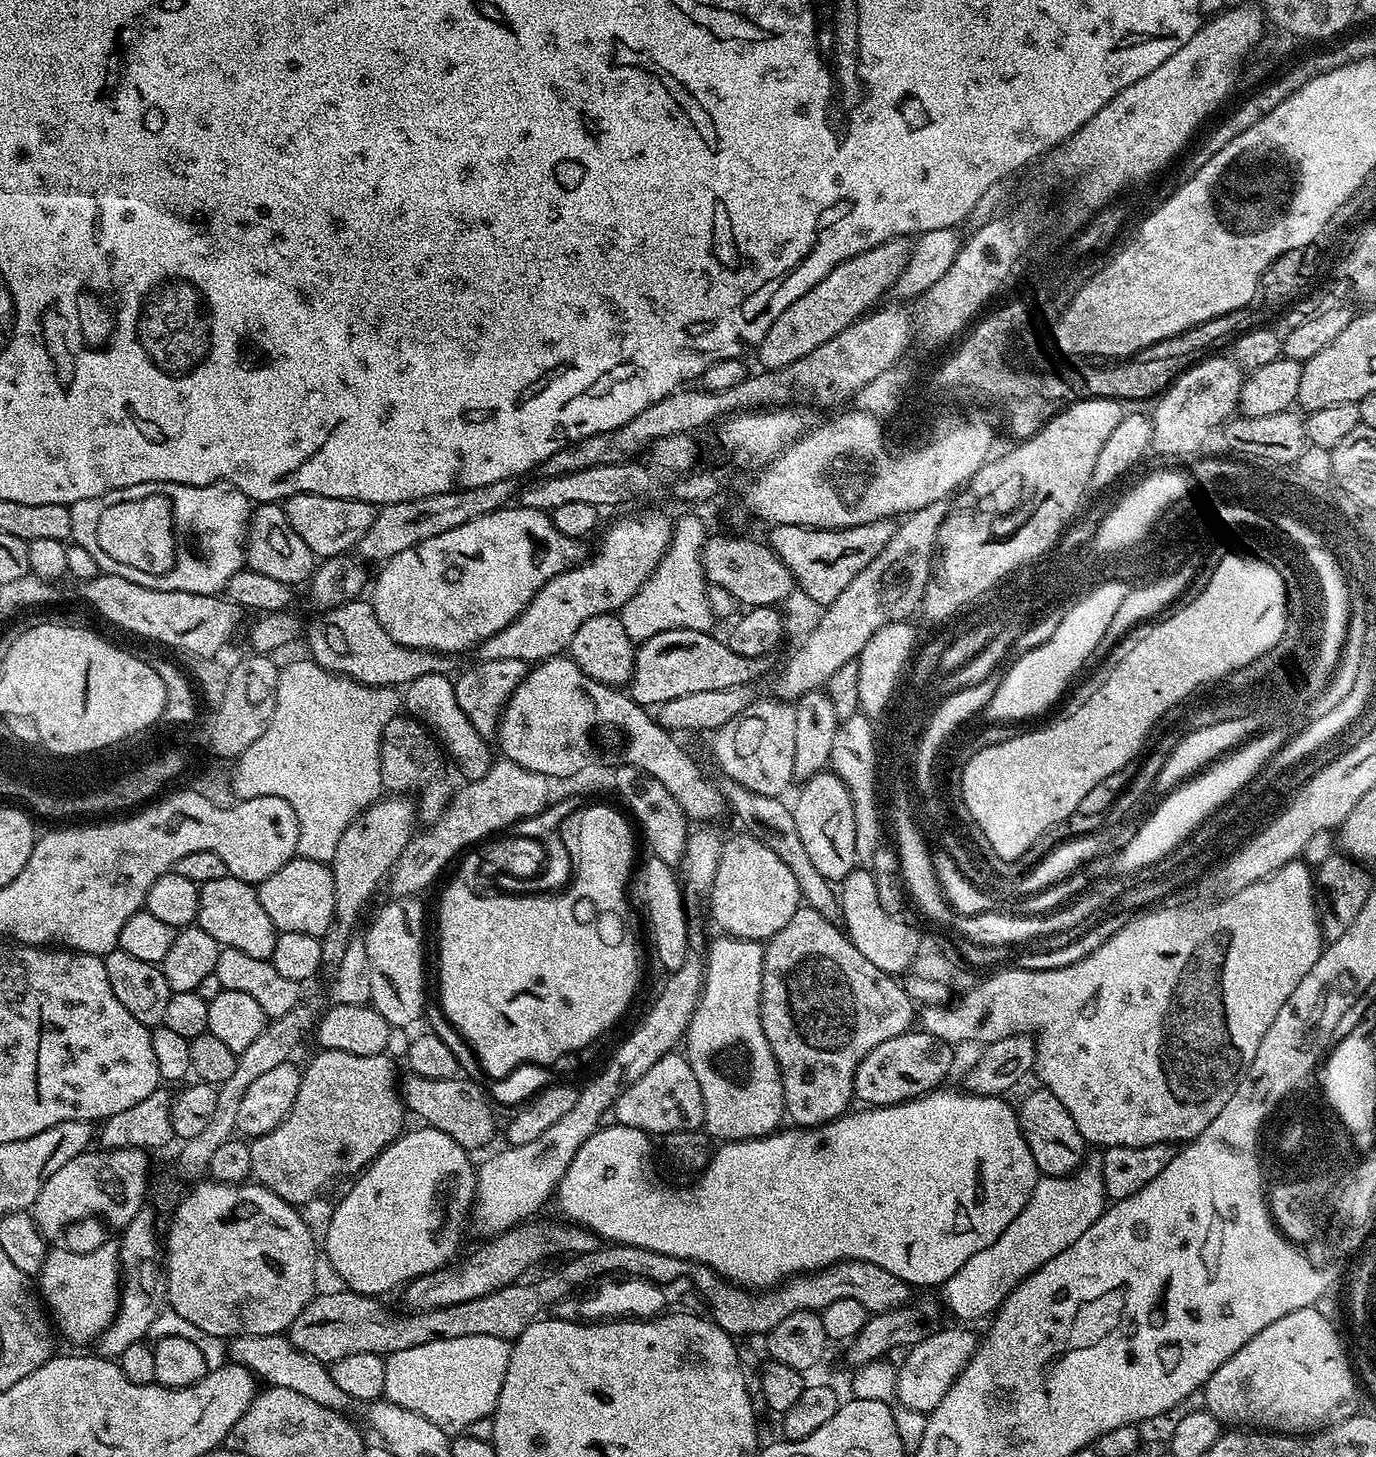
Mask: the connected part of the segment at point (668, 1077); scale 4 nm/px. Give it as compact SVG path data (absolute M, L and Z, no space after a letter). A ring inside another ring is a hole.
M673 1050L667 1056L658 1058L638 1082L625 1088L616 1099L618 1124L625 1124L647 1132L656 1138L663 1138L672 1132L694 1132L703 1125L704 1103L702 1090L698 1086L698 1078L694 1078L694 1070L690 1066L687 1055Z

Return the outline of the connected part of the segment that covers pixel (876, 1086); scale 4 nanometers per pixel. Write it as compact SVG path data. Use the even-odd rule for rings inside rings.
M909 1030L898 1038L890 1038L890 1042L882 1042L882 1046L874 1046L856 1071L854 1078L854 1096L864 1106L886 1108L889 1104L905 1104L907 1100L915 1100L917 1096L924 1096L928 1092L939 1089L940 1084L948 1076L952 1068L953 1045L932 1036L923 1030Z

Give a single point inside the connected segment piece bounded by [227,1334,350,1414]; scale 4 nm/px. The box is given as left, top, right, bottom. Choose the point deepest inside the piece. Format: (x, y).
(271, 1357)

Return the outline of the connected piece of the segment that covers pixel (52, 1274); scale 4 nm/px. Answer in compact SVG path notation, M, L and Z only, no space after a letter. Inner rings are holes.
M116 1242L100 1244L89 1252L67 1252L64 1248L53 1247L42 1266L38 1283L39 1295L59 1335L61 1332L66 1339L73 1340L76 1344L99 1341L101 1334L116 1317L116 1311L120 1309L120 1245Z

